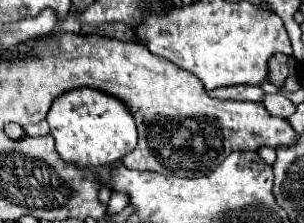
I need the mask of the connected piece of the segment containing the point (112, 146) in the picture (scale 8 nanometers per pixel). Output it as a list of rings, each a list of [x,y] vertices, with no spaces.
[[[79,88],[59,96],[47,113],[47,123],[61,159],[81,169],[111,165],[137,145],[137,125],[129,107],[121,99],[93,88]]]

